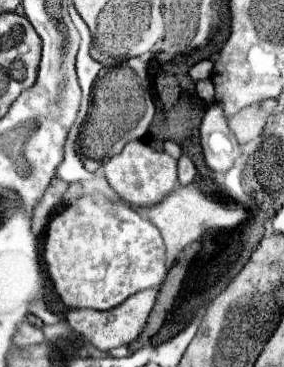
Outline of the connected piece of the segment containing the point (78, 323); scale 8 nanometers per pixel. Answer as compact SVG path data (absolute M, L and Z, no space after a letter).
M159 287L139 291L133 297L125 299L121 305L117 305L113 309L107 309L107 311L97 311L97 309L71 309L67 313L67 323L71 325L73 331L77 331L79 335L83 335L99 351L111 351L115 347L129 345L143 331L145 321L147 321L147 315L153 309L157 291L159 291Z

